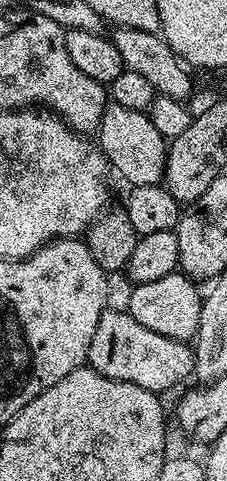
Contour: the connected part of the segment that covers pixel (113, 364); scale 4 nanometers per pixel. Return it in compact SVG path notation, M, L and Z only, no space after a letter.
M104 309L98 320L98 328L94 328L94 340L90 340L87 361L91 369L110 380L138 384L138 388L146 388L158 395L193 377L196 358L188 342L158 336L158 332L150 332L150 328L138 324L127 309L112 309Z

